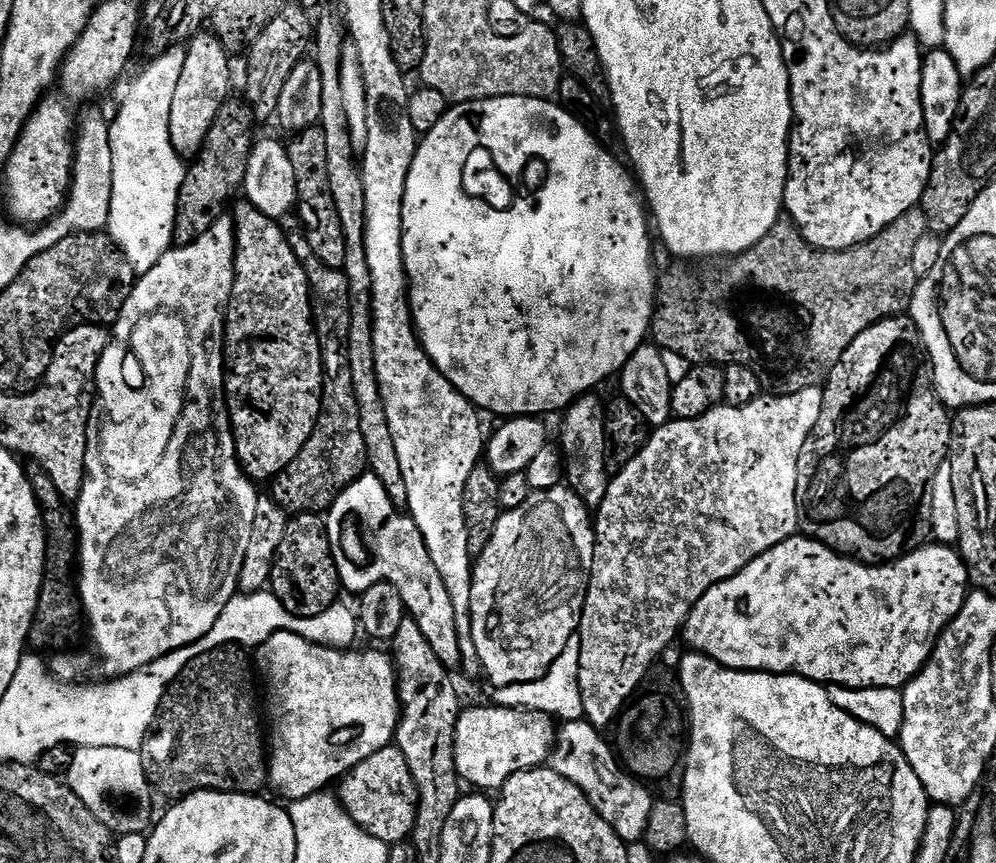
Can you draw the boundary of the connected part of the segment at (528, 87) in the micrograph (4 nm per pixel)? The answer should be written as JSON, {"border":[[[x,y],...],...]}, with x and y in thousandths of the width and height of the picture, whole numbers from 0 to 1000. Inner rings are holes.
{"border":[[[434,12],[426,20],[426,48],[428,58],[420,87],[429,101],[441,104],[454,121],[471,121],[505,111],[535,111],[541,116],[554,114],[561,108],[562,95],[568,87],[557,36],[538,25],[531,27],[530,32],[516,44],[504,44],[492,35],[489,13],[462,14],[449,23],[444,15]]]}

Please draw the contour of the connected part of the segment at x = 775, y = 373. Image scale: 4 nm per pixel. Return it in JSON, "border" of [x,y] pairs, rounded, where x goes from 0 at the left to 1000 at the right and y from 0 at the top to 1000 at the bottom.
{"border":[[[921,239],[910,243],[910,248],[906,248],[906,253],[898,253],[898,257],[894,257],[894,262],[890,262],[878,276],[859,283],[856,287],[846,287],[843,292],[830,292],[828,287],[818,287],[816,283],[809,280],[809,276],[794,255],[784,253],[773,267],[773,271],[769,271],[769,276],[765,276],[765,280],[753,285],[753,290],[744,292],[743,295],[724,305],[727,307],[716,320],[711,320],[708,324],[702,324],[691,312],[694,309],[687,304],[675,304],[679,306],[673,307],[667,316],[664,314],[659,326],[659,362],[655,366],[654,393],[664,404],[671,404],[687,413],[695,424],[713,421],[724,424],[732,422],[753,424],[753,429],[757,429],[757,433],[761,433],[764,451],[771,457],[792,459],[794,454],[804,454],[810,450],[826,446],[830,441],[831,435],[837,429],[839,421],[845,415],[845,410],[853,401],[853,396],[857,396],[857,392],[861,392],[861,387],[865,387],[865,382],[878,378],[884,371],[892,371],[896,366],[911,363],[915,358],[916,342],[920,340],[922,328],[922,321],[918,317],[918,284],[930,272],[933,272],[930,248],[927,241]]]}

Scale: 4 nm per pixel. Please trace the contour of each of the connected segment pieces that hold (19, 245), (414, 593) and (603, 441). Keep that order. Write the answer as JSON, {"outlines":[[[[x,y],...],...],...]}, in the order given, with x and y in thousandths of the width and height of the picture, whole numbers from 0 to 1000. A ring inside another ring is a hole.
{"outlines":[[[[92,125],[84,136],[79,136],[74,148],[74,175],[72,177],[72,216],[68,224],[66,240],[62,248],[48,256],[39,267],[24,267],[17,276],[16,283],[8,287],[8,297],[12,301],[17,301],[20,308],[26,307],[44,289],[62,280],[62,276],[74,273],[78,269],[99,269],[103,270],[108,262],[110,253],[110,234],[114,225],[114,174],[110,169],[110,139],[104,136],[98,126]]],[[[372,549],[359,553],[347,568],[341,570],[340,577],[327,594],[329,622],[333,634],[333,645],[339,656],[341,679],[346,687],[360,688],[371,684],[377,677],[391,677],[404,688],[404,698],[409,713],[420,721],[420,730],[428,735],[428,744],[436,749],[436,758],[445,767],[446,773],[458,776],[463,773],[460,730],[456,725],[456,698],[452,698],[452,688],[448,688],[448,679],[444,679],[436,651],[432,651],[432,637],[428,637],[428,628],[420,614],[420,610],[409,592],[396,586],[392,572],[388,572],[388,563],[380,559]]],[[[598,457],[581,459],[576,467],[571,468],[570,472],[566,474],[564,479],[564,486],[566,486],[566,488],[562,491],[562,512],[560,511],[560,519],[564,525],[565,550],[570,550],[570,556],[568,556],[569,564],[573,565],[576,572],[580,572],[580,577],[584,577],[584,582],[591,591],[601,589],[603,582],[608,577],[610,562],[612,560],[612,552],[608,546],[610,509],[608,508],[606,474],[607,469],[604,467],[604,463],[602,468],[602,463],[598,460]]]]}

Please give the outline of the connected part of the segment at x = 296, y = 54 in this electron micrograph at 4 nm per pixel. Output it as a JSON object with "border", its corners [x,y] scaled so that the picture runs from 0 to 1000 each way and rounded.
{"border":[[[300,2],[289,3],[281,15],[275,20],[267,30],[267,35],[263,35],[263,39],[259,39],[259,44],[254,49],[252,56],[247,61],[249,68],[249,89],[245,93],[245,107],[247,119],[253,127],[254,136],[258,140],[273,139],[277,134],[277,124],[283,110],[283,102],[287,98],[287,93],[291,90],[292,82],[306,68],[305,51],[312,52],[315,46],[315,23],[310,10],[304,9]]]}

